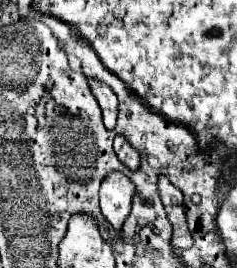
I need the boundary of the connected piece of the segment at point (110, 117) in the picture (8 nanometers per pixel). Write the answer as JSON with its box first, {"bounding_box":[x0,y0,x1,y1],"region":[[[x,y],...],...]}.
{"bounding_box":[89,80,117,130],"region":[[[89,80],[89,86],[93,88],[93,96],[97,98],[97,102],[99,102],[101,110],[103,110],[103,124],[105,124],[105,128],[113,130],[115,122],[117,122],[117,96],[103,82]]]}

